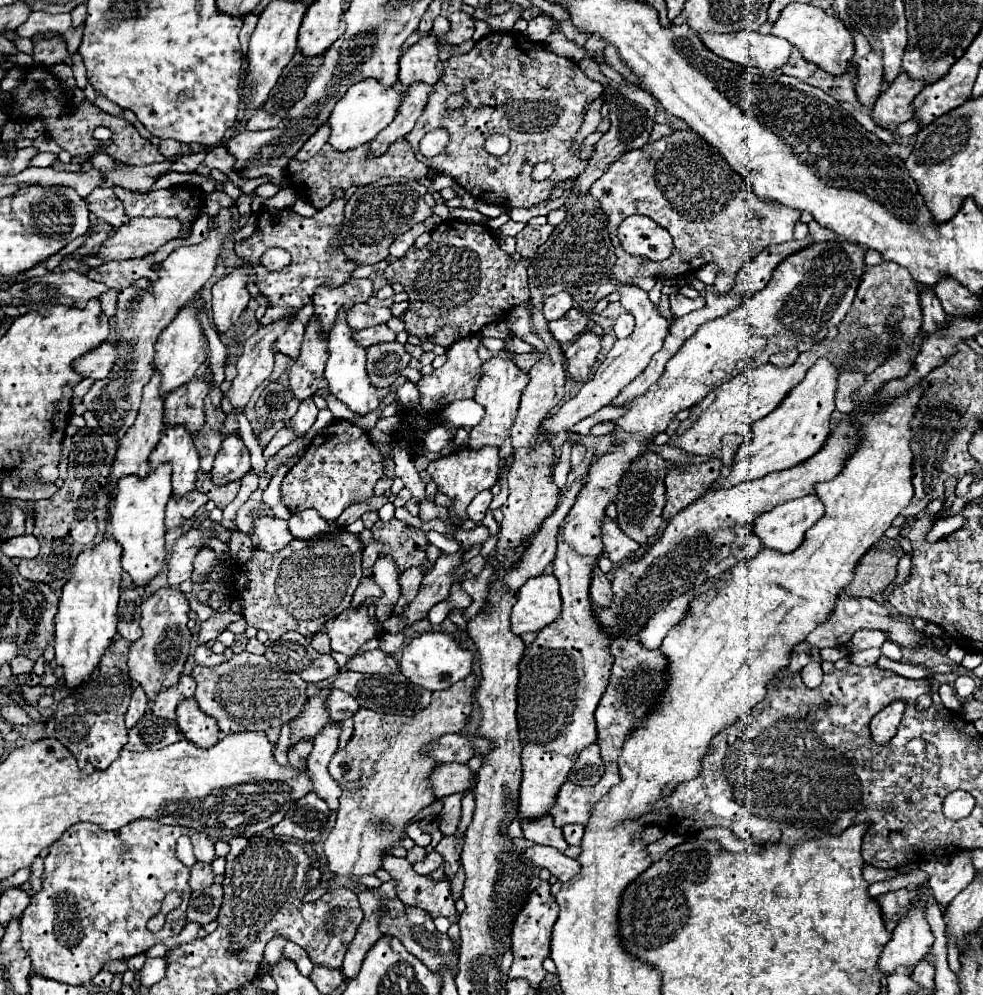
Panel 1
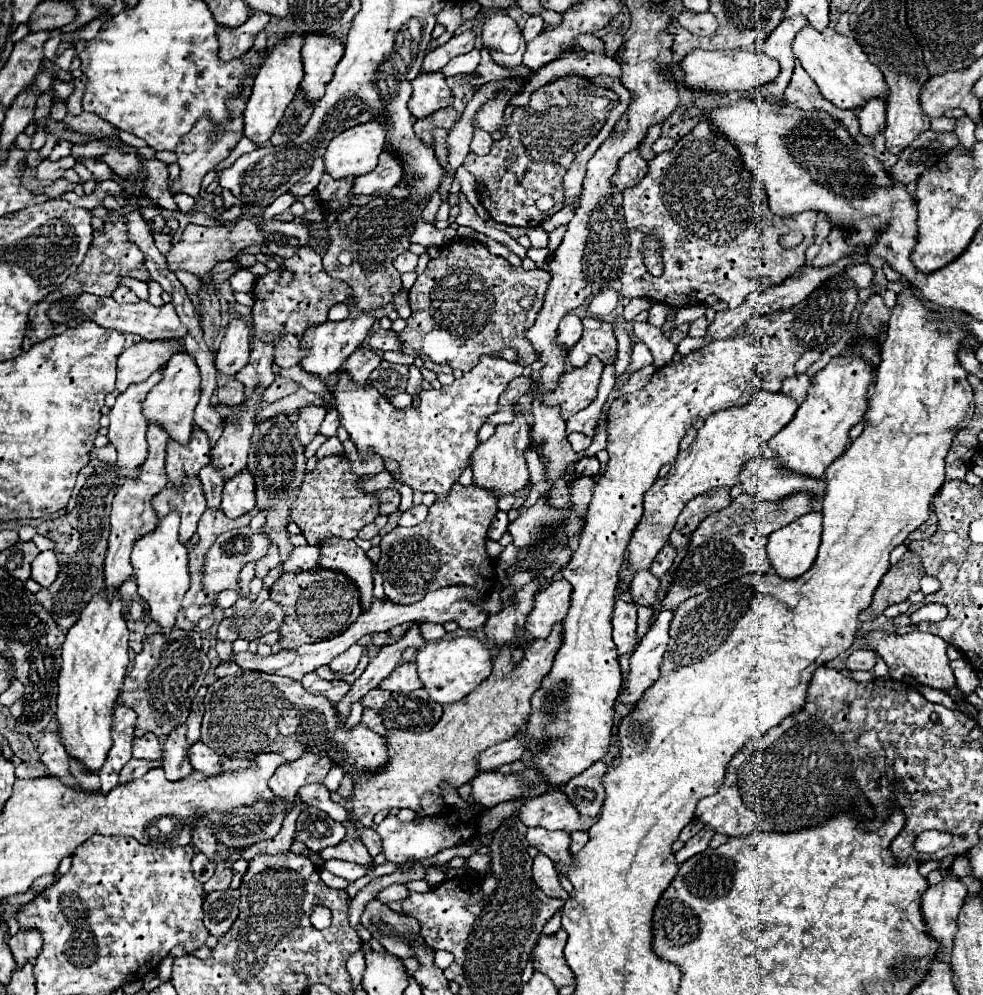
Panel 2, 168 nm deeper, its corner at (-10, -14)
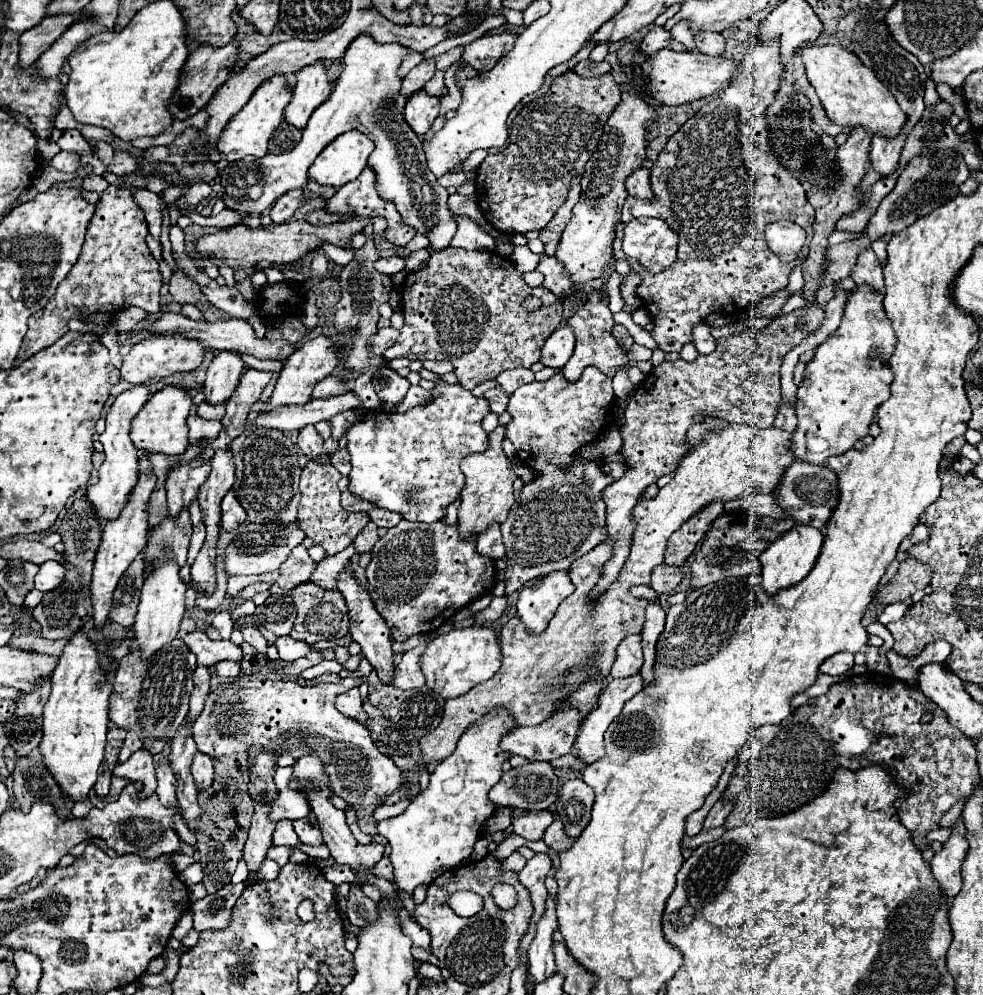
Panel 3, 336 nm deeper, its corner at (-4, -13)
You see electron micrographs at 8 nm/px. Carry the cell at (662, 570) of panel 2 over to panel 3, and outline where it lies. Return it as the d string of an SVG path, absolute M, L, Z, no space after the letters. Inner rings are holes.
M661 563L659 567L653 569L651 587L653 587L659 595L661 595L661 593L671 593L679 583L681 583L679 567L669 567L667 563Z

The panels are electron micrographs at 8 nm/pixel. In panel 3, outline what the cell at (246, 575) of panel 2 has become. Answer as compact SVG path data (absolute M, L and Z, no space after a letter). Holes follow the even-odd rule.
M223 609L219 613L215 613L211 625L221 633L221 639L229 639L231 631L233 631L233 619L231 619L231 611Z

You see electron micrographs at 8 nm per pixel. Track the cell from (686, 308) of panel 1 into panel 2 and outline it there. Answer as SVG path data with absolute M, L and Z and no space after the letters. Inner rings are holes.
M701 316L701 318L697 318L695 322L691 322L689 336L693 336L693 338L703 338L705 334L707 334L707 320L705 320L705 316Z

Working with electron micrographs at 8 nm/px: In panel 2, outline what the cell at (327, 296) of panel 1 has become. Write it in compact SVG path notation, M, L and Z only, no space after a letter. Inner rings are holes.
M359 314L357 318L347 318L347 320L341 320L341 322L325 322L321 326L309 328L303 334L303 338L301 338L301 346L307 348L309 352L299 362L299 366L305 372L309 372L309 374L313 374L313 376L317 376L321 380L325 380L329 374L337 372L337 368L343 364L343 360L347 360L347 356L355 348L359 348L363 344L363 340L367 338L367 334L373 328L373 324L375 324L375 320L369 314Z

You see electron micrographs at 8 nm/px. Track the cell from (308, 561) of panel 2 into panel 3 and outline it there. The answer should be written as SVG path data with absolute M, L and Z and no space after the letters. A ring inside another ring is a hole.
M349 545L345 551L337 553L337 555L327 555L323 561L315 563L315 571L311 575L311 581L317 583L323 589L337 589L335 581L337 581L337 573L341 571L341 567L345 567L345 563L355 555L355 545Z

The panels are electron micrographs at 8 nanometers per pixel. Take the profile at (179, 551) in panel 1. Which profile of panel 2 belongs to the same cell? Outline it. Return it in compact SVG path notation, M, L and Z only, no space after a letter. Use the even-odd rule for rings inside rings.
M249 526L225 532L217 538L217 542L211 546L209 554L205 556L205 590L209 592L223 592L227 588L237 590L237 578L241 568L247 562L259 562L269 552L269 538L261 532L253 532Z

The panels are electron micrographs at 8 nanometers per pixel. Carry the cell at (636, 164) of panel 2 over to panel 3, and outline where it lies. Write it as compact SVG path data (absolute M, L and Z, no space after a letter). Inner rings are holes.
M639 167L637 171L629 173L625 179L625 187L627 193L637 197L637 199L647 199L651 195L651 187L649 187L649 169Z

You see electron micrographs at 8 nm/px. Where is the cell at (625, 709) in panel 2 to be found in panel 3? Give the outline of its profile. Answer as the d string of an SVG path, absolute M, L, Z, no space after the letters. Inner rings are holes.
M569 753L564 755L558 759L555 759L550 762L553 768L569 768L573 767L575 769L580 770L581 772L585 770L587 765L585 765L582 761L578 759L578 757L573 754Z

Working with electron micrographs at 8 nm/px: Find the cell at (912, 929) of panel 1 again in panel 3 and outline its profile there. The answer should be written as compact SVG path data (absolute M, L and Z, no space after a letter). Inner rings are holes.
M959 821L953 827L949 841L943 845L943 851L937 853L931 861L933 877L937 879L941 891L947 899L953 899L961 891L961 863L967 855L967 841L965 841L965 827Z

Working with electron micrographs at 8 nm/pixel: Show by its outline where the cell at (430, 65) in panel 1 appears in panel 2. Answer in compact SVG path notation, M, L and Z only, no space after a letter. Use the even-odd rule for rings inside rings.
M441 72L419 74L413 82L413 96L409 100L409 112L415 118L427 118L433 112L451 104L453 96Z

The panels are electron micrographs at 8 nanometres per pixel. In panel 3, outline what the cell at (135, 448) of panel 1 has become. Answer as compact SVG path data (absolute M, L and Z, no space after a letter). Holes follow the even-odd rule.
M141 451L139 481L137 481L135 489L129 493L129 499L127 499L125 507L121 509L121 515L117 519L105 519L101 545L95 555L95 569L93 569L93 579L91 579L91 601L93 601L93 609L95 609L93 621L95 621L95 627L99 627L99 629L107 623L113 591L115 591L121 575L127 571L127 567L139 555L139 551L147 545L147 533L149 533L147 507L149 507L149 495L151 495L153 487L155 487L155 479L153 479L153 471L149 471L149 451Z

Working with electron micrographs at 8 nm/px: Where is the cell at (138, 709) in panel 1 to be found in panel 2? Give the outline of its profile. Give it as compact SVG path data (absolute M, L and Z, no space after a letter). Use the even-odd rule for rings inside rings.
M143 736L139 740L135 740L133 744L133 758L141 758L141 760L159 760L161 758L161 746L157 736Z

